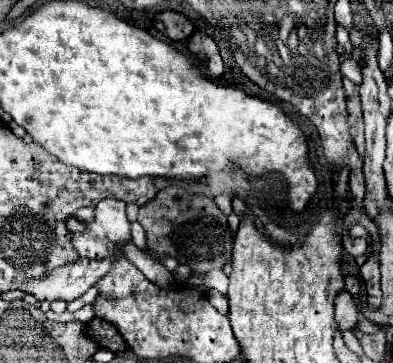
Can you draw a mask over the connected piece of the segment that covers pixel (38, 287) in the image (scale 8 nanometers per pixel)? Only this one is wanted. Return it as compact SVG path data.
M80 257L76 263L58 267L56 271L52 271L50 275L42 279L34 279L34 281L20 285L20 289L32 293L40 301L42 299L74 301L82 297L96 281L100 281L100 277L110 271L112 263L114 263L114 257L100 259L100 261Z

